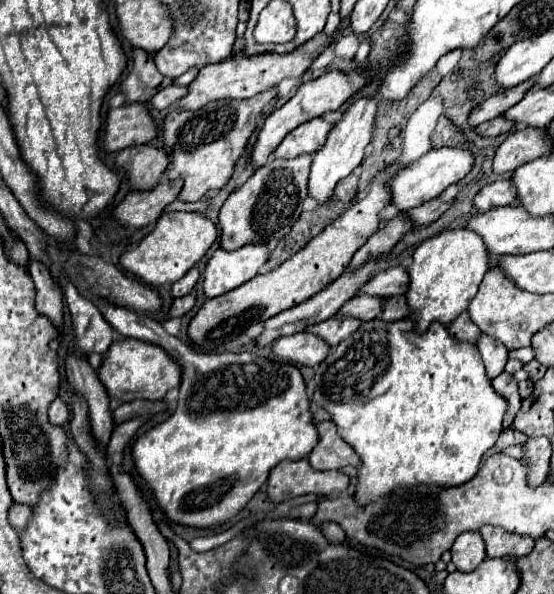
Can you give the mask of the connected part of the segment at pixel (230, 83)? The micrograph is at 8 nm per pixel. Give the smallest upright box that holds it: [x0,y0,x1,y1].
[179,33,333,109]

